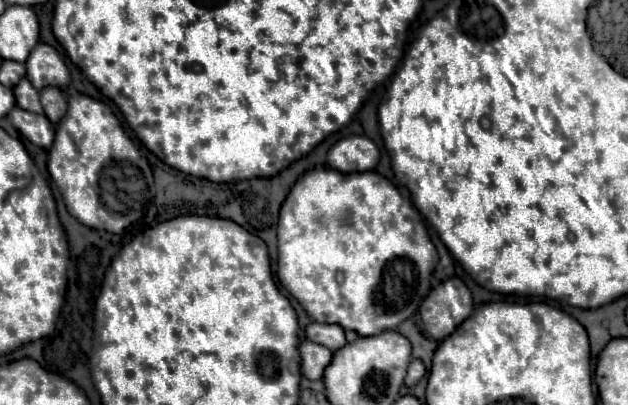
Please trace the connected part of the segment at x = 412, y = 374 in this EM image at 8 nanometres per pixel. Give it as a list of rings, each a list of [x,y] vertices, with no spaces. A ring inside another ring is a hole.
[[[413,359],[409,369],[407,369],[407,377],[405,377],[405,387],[413,387],[415,383],[419,383],[419,379],[425,375],[425,365],[419,359]]]

